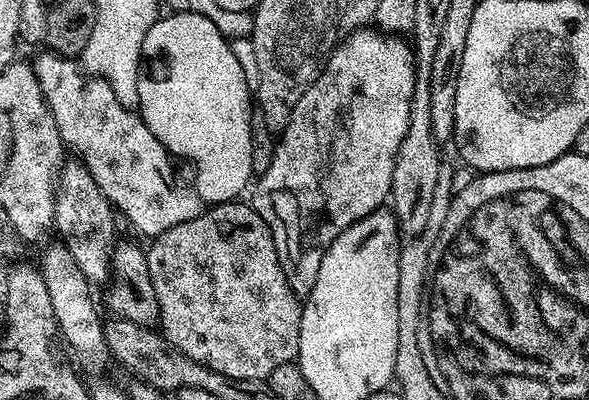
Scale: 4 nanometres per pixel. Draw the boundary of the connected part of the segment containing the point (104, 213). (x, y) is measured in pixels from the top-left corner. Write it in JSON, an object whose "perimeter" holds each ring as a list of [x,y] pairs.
{"perimeter":[[[79,162],[65,163],[58,173],[54,228],[57,233],[60,231],[59,239],[64,247],[70,250],[70,254],[74,254],[78,270],[82,270],[82,274],[93,285],[103,285],[109,279],[112,253],[118,243],[114,222],[114,209],[102,190],[98,190],[90,170],[86,170],[86,166]]]}

